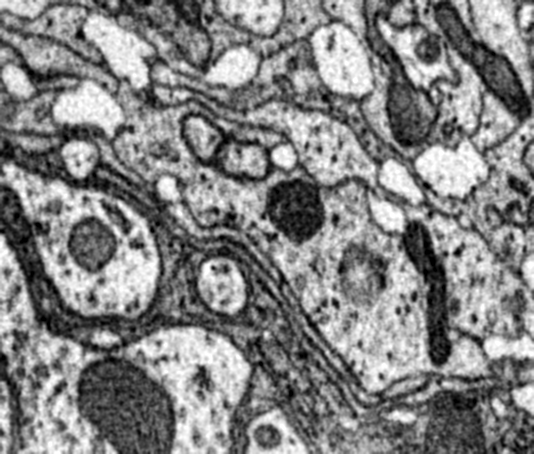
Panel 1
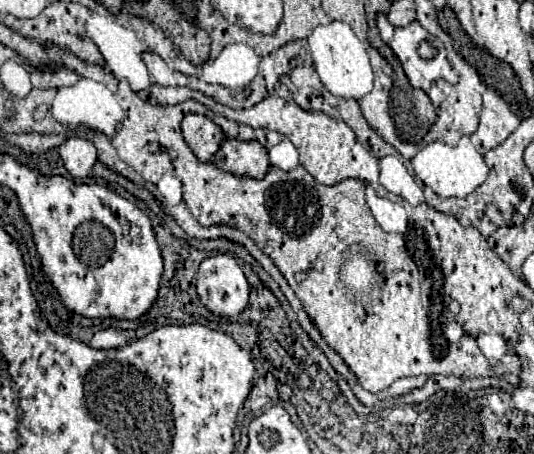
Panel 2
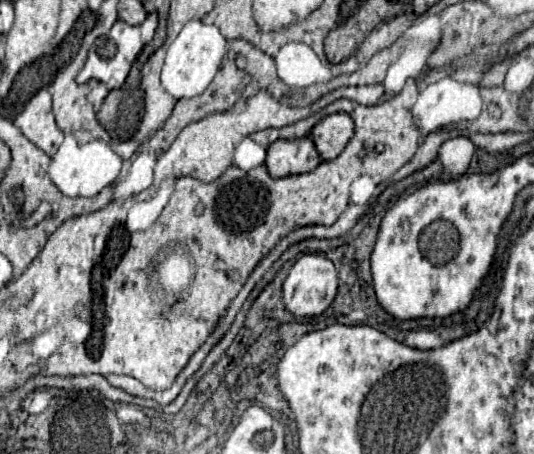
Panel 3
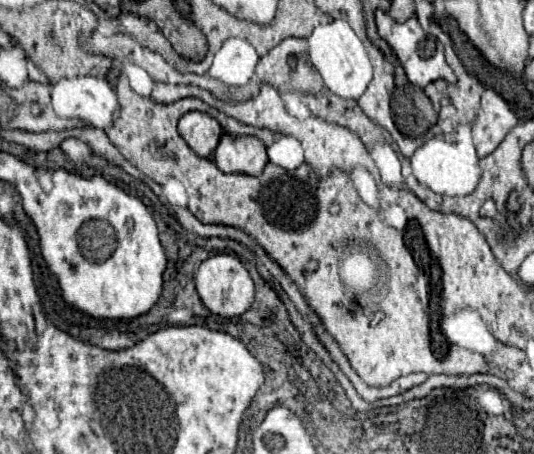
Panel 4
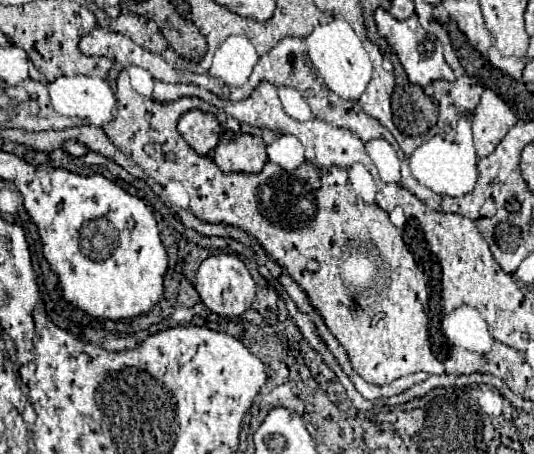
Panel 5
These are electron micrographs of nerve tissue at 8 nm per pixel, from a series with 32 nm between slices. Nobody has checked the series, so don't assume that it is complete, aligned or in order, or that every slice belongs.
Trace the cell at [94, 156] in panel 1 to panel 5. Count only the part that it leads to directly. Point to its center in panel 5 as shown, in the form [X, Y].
[75, 149]

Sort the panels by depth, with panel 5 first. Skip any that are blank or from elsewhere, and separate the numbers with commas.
5, 4, 3, 2, 1

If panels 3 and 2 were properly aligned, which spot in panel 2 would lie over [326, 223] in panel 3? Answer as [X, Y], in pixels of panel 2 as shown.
[207, 223]

